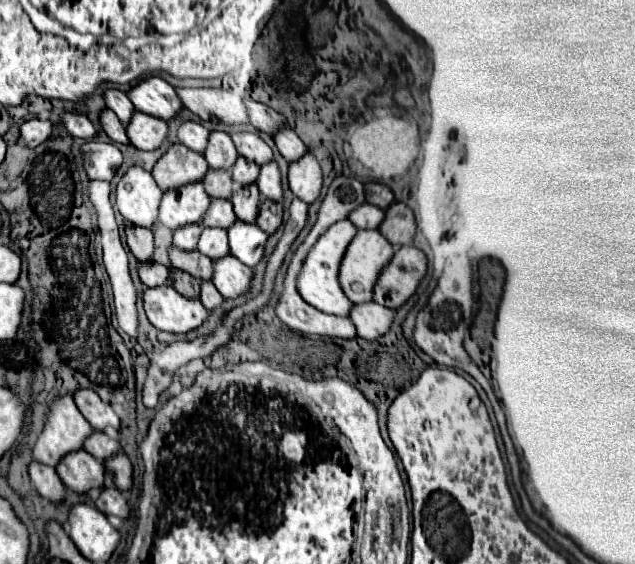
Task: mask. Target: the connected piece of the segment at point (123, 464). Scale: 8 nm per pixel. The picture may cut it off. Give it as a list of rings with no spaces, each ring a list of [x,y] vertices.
[[[123,452],[117,454],[115,458],[109,458],[105,462],[105,466],[107,466],[107,472],[113,476],[115,486],[121,492],[131,490],[131,486],[133,486],[133,464],[131,464],[131,460]]]

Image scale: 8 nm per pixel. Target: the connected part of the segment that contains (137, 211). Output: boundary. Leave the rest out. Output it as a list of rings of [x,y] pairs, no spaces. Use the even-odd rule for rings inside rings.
[[[131,166],[117,186],[117,208],[127,222],[153,230],[159,222],[159,202],[163,190],[157,186],[153,176],[139,166]]]

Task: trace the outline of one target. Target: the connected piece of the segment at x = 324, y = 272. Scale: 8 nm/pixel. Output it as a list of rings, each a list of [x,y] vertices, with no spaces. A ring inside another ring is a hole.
[[[349,220],[337,222],[333,224],[325,236],[321,236],[321,240],[313,246],[309,258],[303,264],[303,270],[299,274],[297,280],[297,288],[301,292],[301,296],[315,306],[317,310],[325,312],[325,314],[335,314],[335,316],[349,316],[351,306],[355,306],[345,294],[343,288],[339,286],[339,262],[343,260],[343,254],[347,252],[347,246],[351,244],[351,238],[355,238],[357,228],[351,226]]]

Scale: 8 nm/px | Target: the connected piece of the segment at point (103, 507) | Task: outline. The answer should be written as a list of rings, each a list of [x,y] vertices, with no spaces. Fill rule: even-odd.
[[[103,488],[95,506],[103,512],[103,514],[113,514],[121,520],[127,520],[131,516],[131,508],[125,500],[125,496],[117,490],[117,488]]]

